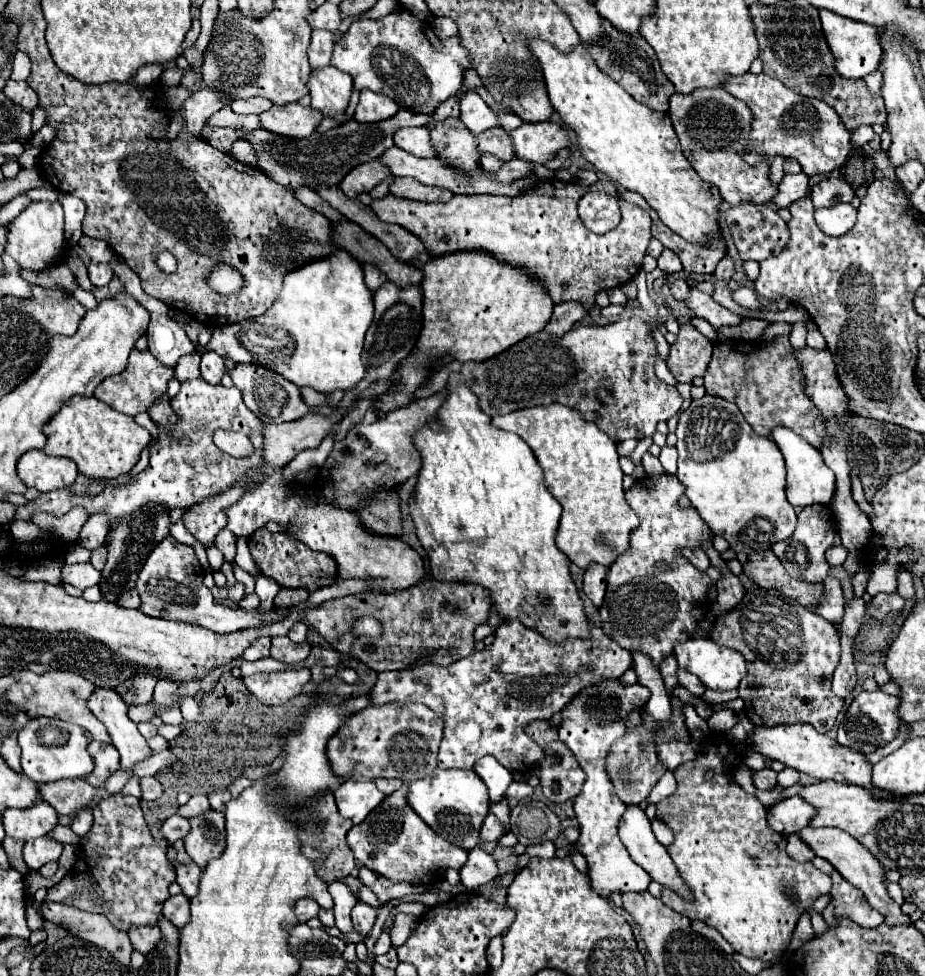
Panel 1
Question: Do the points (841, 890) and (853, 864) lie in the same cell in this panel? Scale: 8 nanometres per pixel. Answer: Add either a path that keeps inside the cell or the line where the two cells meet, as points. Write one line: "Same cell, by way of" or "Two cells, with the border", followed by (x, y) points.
Two cells, with the border (816, 856), (828, 860), (850, 884), (859, 888), (864, 893), (868, 904), (884, 915), (885, 923)

